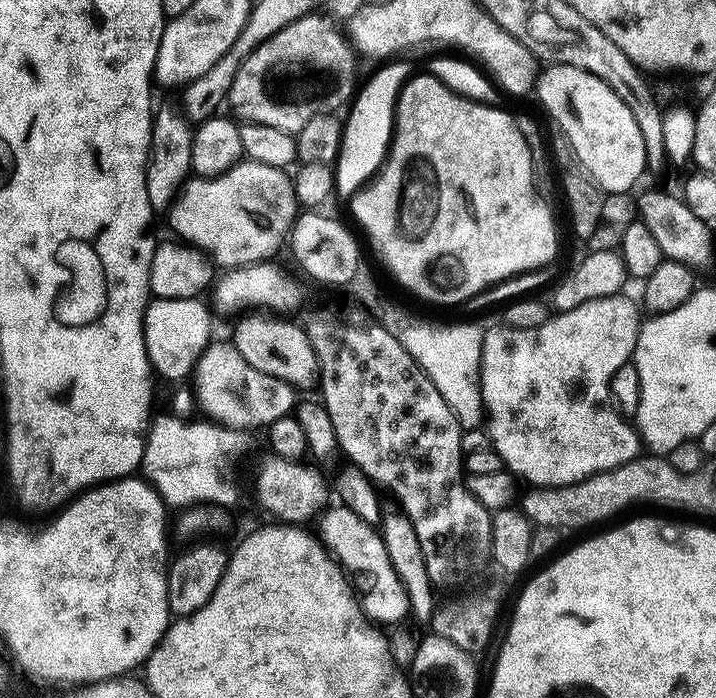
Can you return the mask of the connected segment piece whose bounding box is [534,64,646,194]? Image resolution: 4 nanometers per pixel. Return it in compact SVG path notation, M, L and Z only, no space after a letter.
M549 64L539 73L534 92L535 95L540 95L540 104L552 115L553 122L565 132L561 133L571 144L580 165L599 186L601 193L631 193L632 187L639 182L640 175L645 175L646 172L646 146L642 142L642 130L638 130L638 122L634 122L634 114L630 114L630 106L626 106L626 102L618 98L611 86L602 78L581 68Z

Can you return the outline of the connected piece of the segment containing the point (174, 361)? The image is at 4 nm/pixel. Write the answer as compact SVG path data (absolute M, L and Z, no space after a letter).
M156 298L149 303L148 309L144 311L144 345L146 346L148 362L157 377L165 376L168 380L180 380L183 376L184 379L191 377L196 359L204 353L204 349L213 339L213 313L210 311L209 305L207 303L204 305L202 301L203 299L200 298L191 300L162 300Z

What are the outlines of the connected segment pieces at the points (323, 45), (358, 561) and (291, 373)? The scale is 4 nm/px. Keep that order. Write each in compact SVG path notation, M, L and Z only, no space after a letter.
M309 14L290 22L242 62L226 101L237 121L278 126L298 134L316 112L339 109L339 104L353 95L357 53L320 15Z
M343 506L329 507L319 517L318 523L318 535L324 546L336 557L345 573L354 577L354 588L358 593L360 606L369 620L380 626L399 625L403 621L400 619L404 615L407 617L410 612L408 594L402 578L390 564L390 554L386 554L386 546L379 531Z
M246 314L242 317L244 318L230 336L230 342L238 350L238 354L242 354L242 358L246 358L250 366L254 366L254 370L262 370L262 374L270 374L282 382L291 384L296 390L317 383L320 374L318 358L303 327L291 324L288 318L277 318L272 314Z

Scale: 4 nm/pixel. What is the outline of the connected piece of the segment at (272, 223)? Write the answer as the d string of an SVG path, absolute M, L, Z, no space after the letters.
M241 159L228 172L211 178L192 178L185 183L175 204L167 213L166 219L183 241L193 243L210 254L211 259L221 269L227 270L244 265L257 264L260 261L271 261L280 247L285 247L292 231L292 223L298 215L296 185L293 177L282 168L266 166L262 162Z

